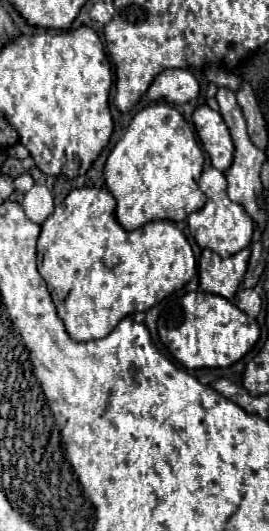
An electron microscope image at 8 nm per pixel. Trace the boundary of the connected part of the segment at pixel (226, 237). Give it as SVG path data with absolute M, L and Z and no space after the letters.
M215 168L205 170L201 174L201 178L199 178L199 188L207 196L207 202L205 202L205 206L201 210L189 214L189 218L187 218L189 230L195 236L199 248L209 248L209 250L217 252L221 258L227 258L227 256L237 254L245 246L249 246L251 238L253 238L253 222L243 212L243 208L239 204L235 204L235 202L231 202L227 198L225 174L215 170Z

